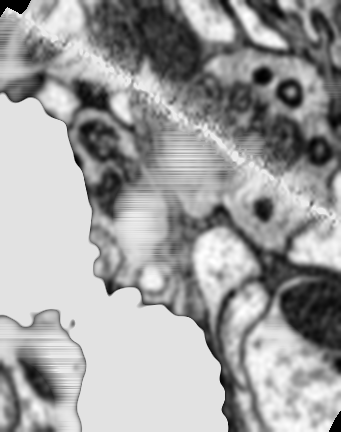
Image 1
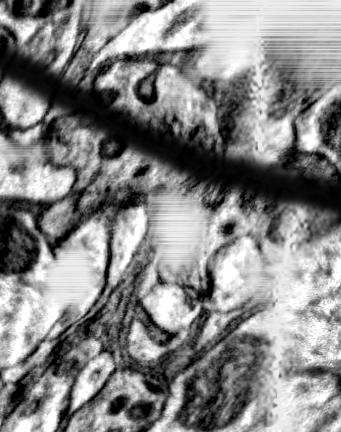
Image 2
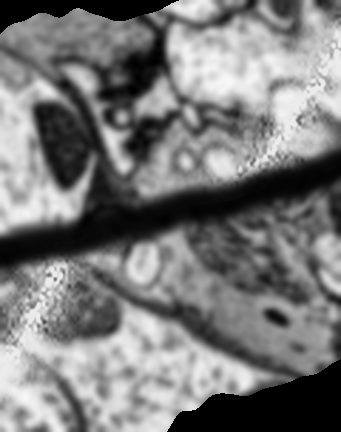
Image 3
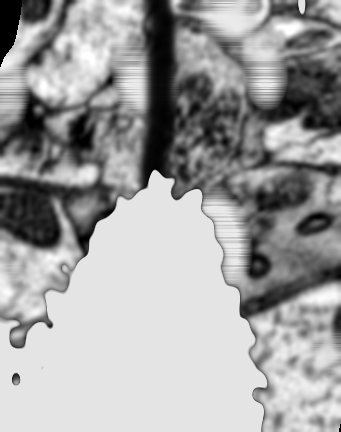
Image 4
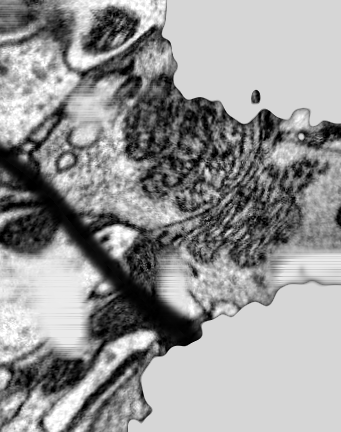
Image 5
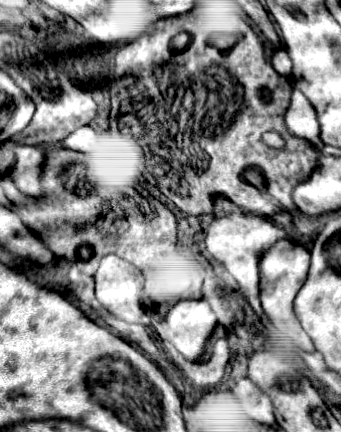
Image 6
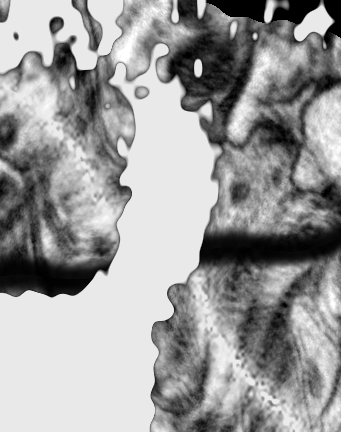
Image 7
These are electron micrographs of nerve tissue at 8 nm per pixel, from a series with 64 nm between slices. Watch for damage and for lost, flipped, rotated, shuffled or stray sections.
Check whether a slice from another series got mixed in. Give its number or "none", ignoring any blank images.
none

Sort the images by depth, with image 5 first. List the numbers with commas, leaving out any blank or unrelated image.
5, 3, 4, 7, 2, 6, 1

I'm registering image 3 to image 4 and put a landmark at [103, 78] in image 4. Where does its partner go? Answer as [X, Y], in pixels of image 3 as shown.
[206, 95]

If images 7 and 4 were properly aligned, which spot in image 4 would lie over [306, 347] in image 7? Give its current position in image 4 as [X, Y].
[277, 44]

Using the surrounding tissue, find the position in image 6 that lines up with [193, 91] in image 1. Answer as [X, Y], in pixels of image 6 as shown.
[131, 90]

